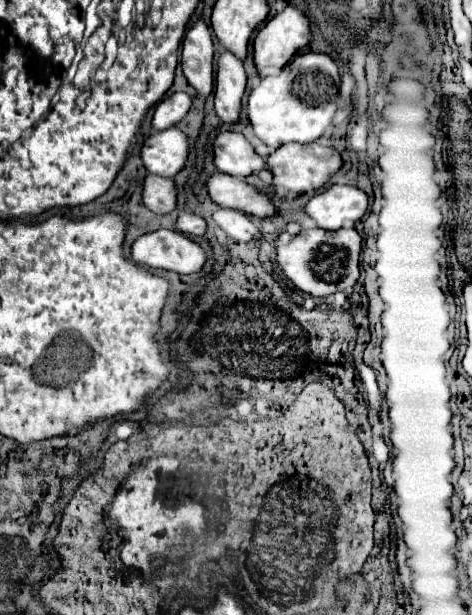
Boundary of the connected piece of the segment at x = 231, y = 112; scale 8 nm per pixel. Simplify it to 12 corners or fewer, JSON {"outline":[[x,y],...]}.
{"outline":[[231,52],[219,56],[215,112],[239,122],[247,74]]}

